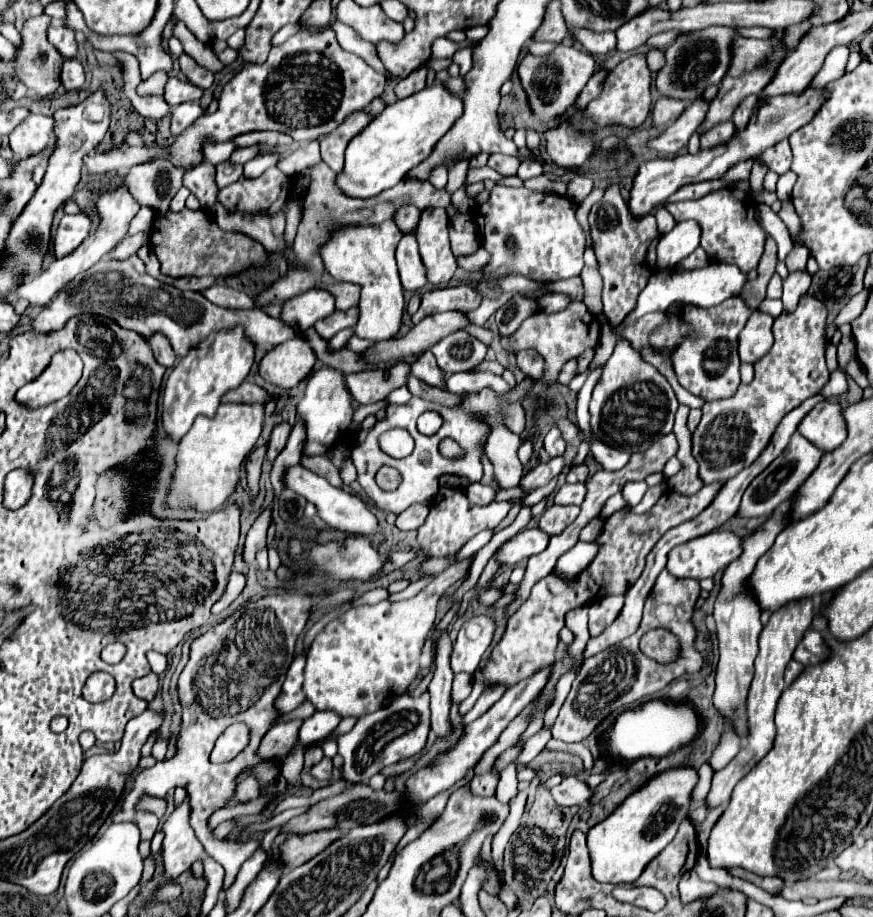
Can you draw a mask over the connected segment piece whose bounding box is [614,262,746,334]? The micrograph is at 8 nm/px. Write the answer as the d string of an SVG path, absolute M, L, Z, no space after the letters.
M710 262L708 266L704 268L694 268L694 270L658 270L650 276L648 280L648 286L642 290L642 294L638 296L638 306L636 310L618 326L614 328L614 332L618 334L626 324L634 322L636 318L648 314L648 312L656 312L656 310L662 310L666 312L672 304L680 304L680 306L698 306L698 308L712 308L712 306L718 306L722 304L724 300L732 298L732 296L738 296L740 290L744 288L746 284L746 274L740 272L736 266L732 264L720 264L720 262Z

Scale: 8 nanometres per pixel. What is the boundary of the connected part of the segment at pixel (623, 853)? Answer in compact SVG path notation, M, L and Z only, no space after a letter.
M690 766L672 768L652 778L642 790L628 796L622 806L604 822L588 832L588 850L592 858L592 876L598 882L630 884L646 864L656 858L676 836L678 824L688 816L690 792L696 784L696 770Z

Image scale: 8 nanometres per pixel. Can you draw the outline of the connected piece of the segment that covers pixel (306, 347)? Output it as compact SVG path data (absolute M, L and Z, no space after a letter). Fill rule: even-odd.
M292 338L260 360L260 376L282 388L292 388L302 382L316 362L316 354L304 338Z

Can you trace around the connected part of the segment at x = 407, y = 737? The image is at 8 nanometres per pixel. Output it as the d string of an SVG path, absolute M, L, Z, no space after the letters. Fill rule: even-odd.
M424 692L420 698L400 696L392 704L388 704L388 708L362 716L348 734L340 736L340 756L344 758L342 778L350 784L368 782L370 776L378 774L384 766L420 754L426 746L426 738L430 732L428 702L430 702L428 692Z

